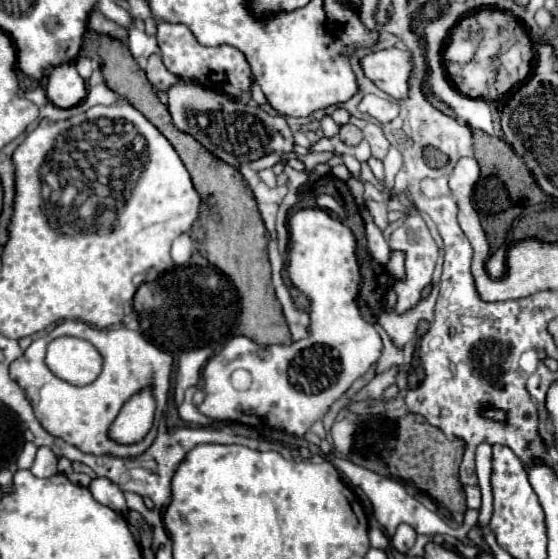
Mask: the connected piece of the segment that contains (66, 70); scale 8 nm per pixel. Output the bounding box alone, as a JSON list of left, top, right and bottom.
[46,64,86,108]

